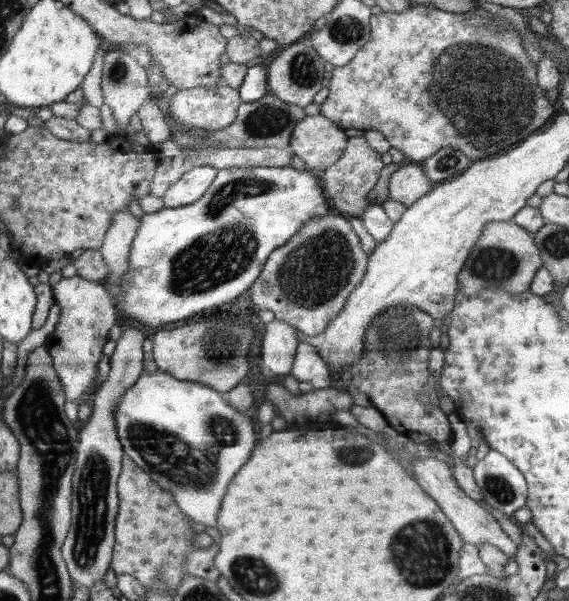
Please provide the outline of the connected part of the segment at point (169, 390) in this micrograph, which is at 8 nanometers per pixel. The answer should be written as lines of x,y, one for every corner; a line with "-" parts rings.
142,370
136,384
132,384
132,388
128,388
120,398
114,419
124,454
158,483
160,488
170,492
178,508
190,520
205,526
216,526
220,500
226,494
232,476
242,468
242,464
246,464
256,446
256,432
259,432
259,427
254,420
253,411
240,413
222,398
220,392
202,383
178,380
162,370

